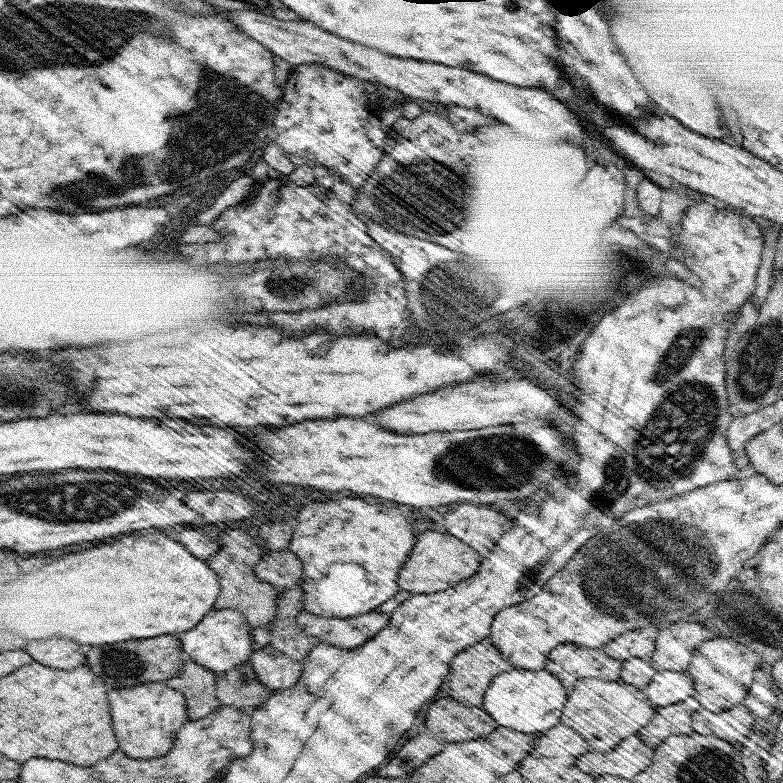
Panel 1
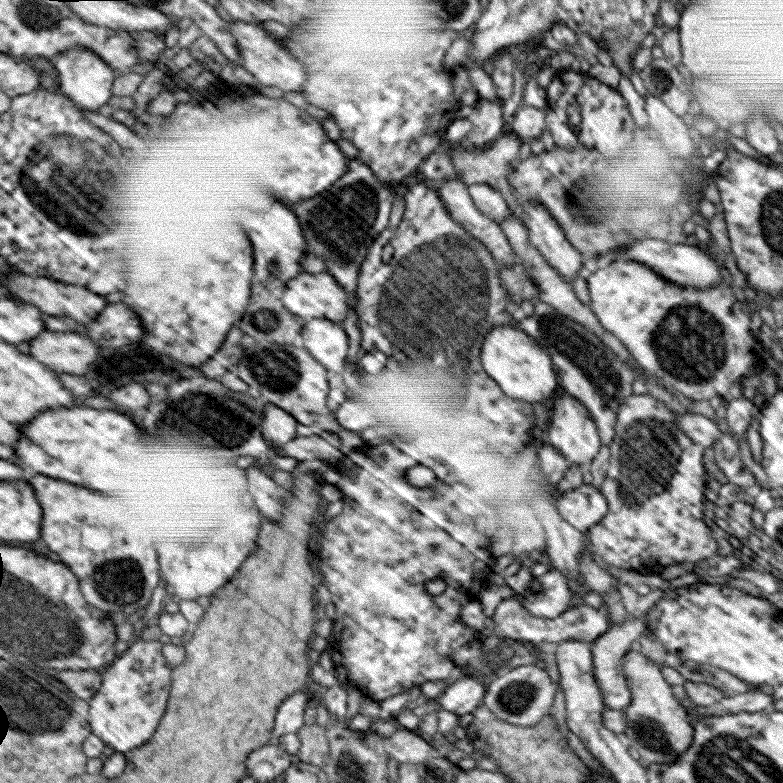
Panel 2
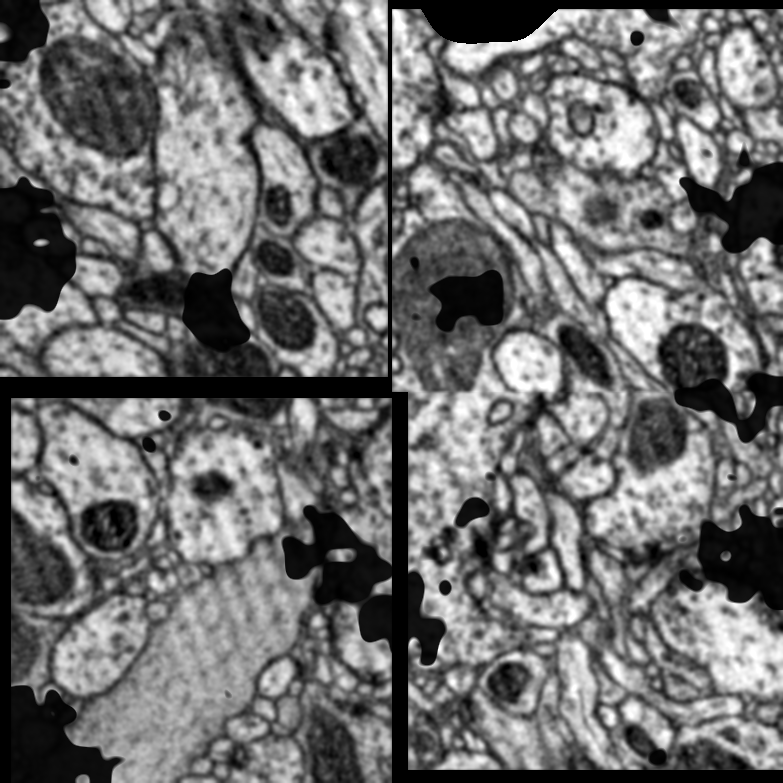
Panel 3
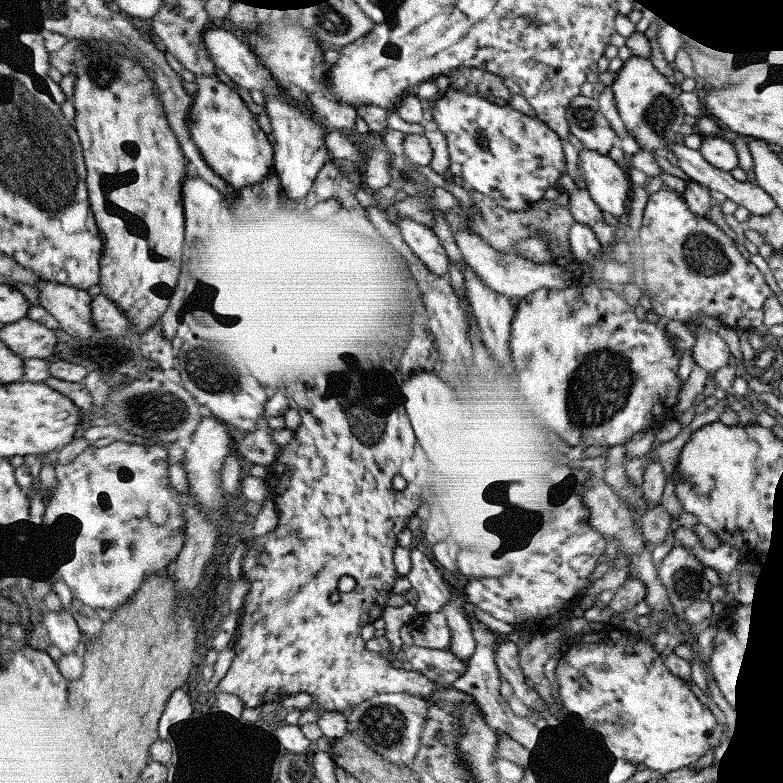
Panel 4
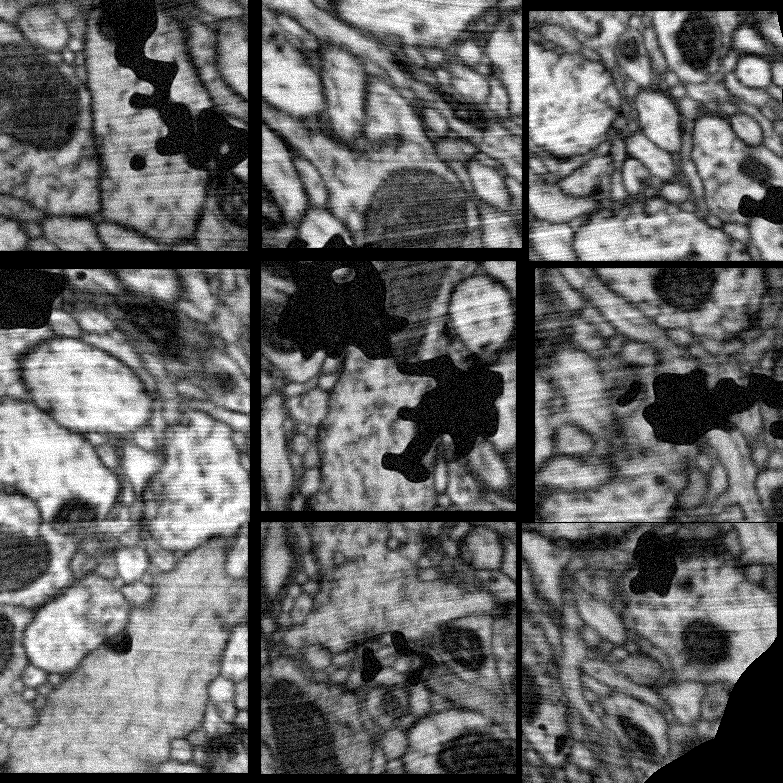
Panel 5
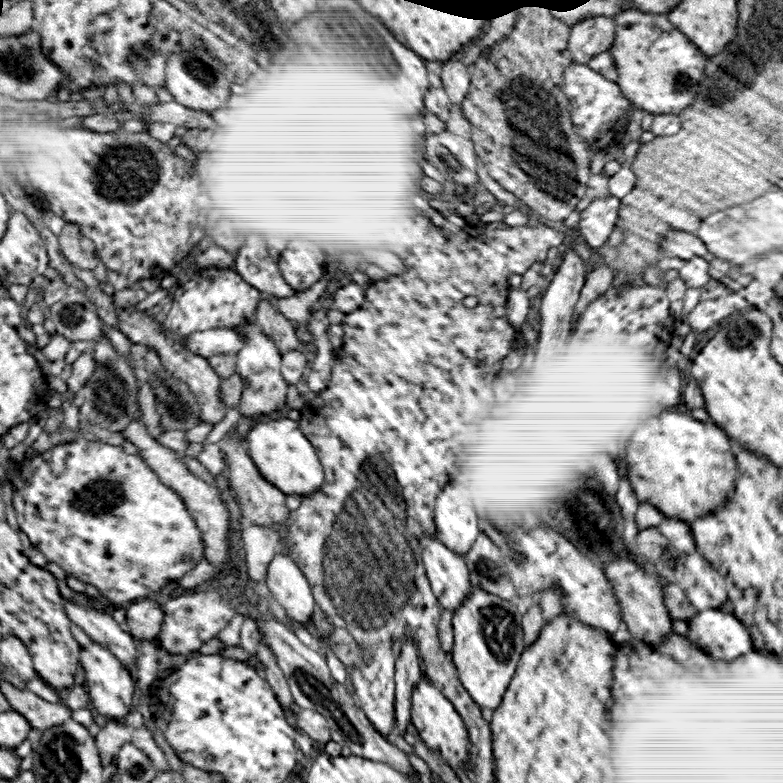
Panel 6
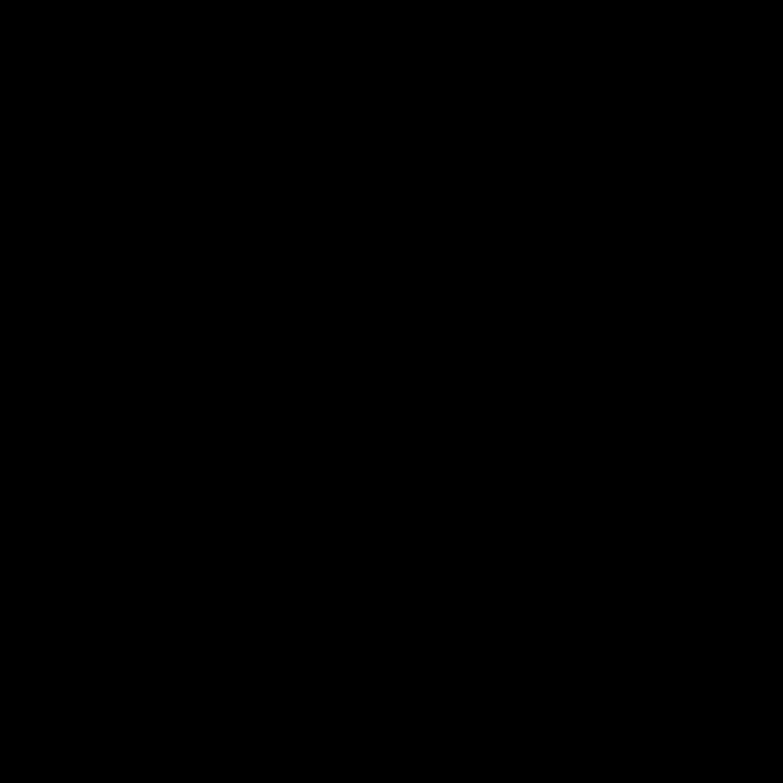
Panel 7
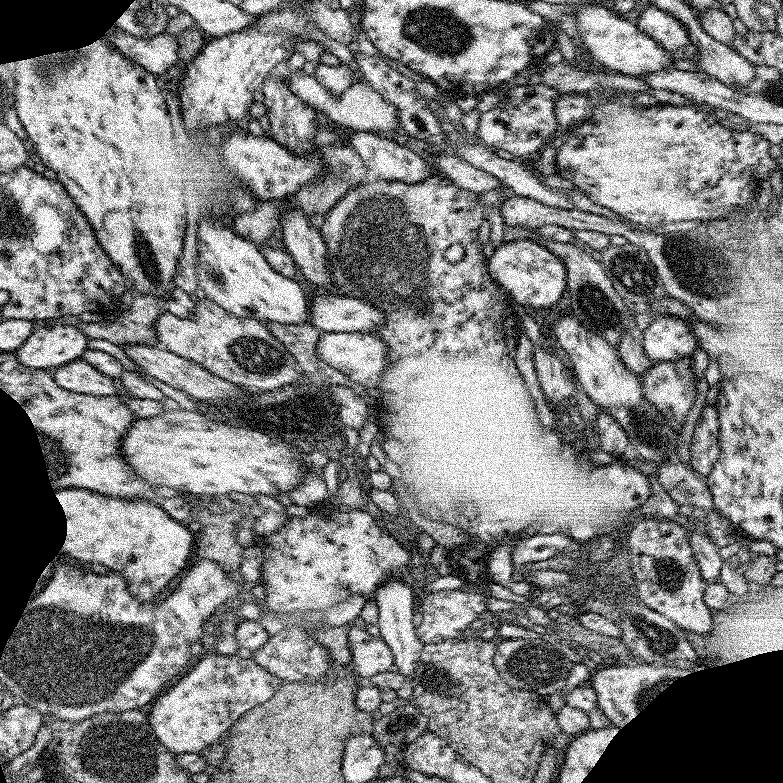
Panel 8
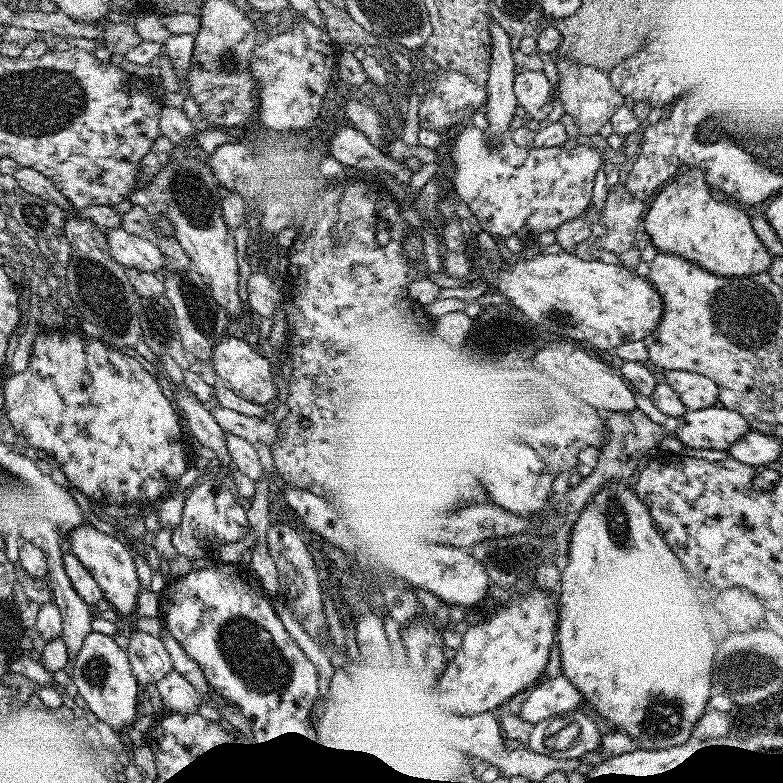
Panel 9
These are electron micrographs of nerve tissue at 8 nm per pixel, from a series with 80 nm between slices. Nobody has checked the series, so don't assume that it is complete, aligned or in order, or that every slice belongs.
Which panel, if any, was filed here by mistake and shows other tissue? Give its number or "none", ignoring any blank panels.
1

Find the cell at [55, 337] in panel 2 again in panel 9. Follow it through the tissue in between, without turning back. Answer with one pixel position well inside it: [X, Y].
[696, 391]

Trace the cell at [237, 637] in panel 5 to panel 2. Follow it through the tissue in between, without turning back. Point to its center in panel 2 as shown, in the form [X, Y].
[290, 716]

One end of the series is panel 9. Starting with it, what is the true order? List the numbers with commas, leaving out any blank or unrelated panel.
9, 8, 6, 5, 4, 3, 2

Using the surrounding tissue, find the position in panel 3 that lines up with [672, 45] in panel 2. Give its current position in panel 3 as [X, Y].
[707, 57]

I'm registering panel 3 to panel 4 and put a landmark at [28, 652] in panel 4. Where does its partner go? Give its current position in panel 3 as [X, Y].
[122, 598]

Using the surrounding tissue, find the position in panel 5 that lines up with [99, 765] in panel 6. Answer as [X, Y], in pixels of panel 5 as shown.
[660, 52]

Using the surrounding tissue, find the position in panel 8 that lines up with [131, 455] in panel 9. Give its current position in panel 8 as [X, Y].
[633, 149]

